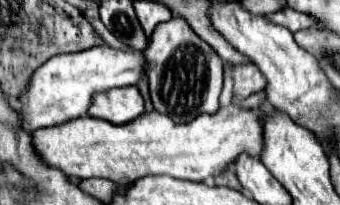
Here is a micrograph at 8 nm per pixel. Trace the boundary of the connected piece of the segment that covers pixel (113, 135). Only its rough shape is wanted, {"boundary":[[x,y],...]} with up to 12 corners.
{"boundary":[[262,111],[36,129],[68,177],[206,181],[264,151]]}

